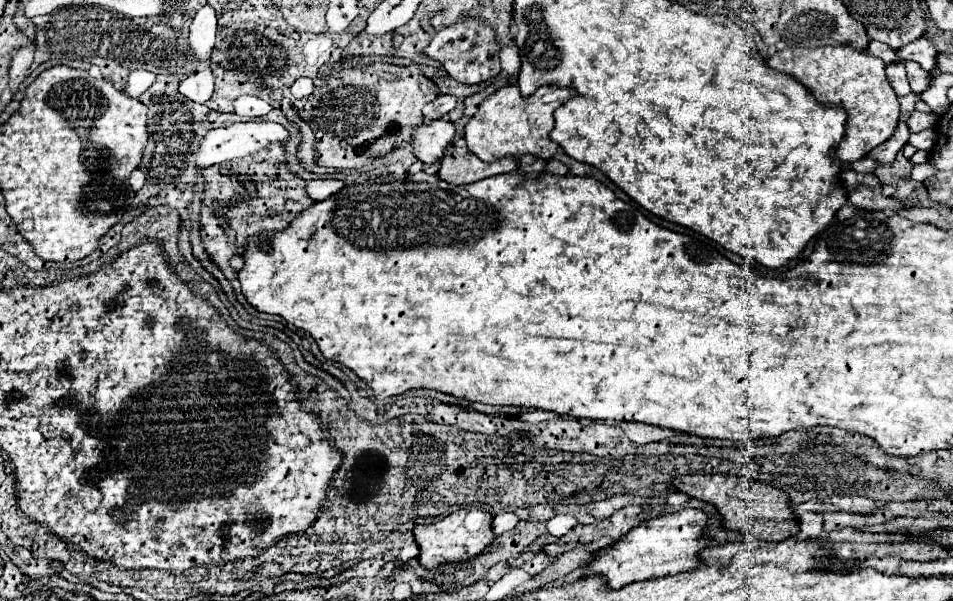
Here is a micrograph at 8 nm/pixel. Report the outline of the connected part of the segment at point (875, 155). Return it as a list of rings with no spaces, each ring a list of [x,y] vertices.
[[[901,120],[901,122],[899,122],[899,126],[897,126],[897,130],[895,130],[895,134],[893,134],[887,142],[883,142],[881,146],[873,148],[867,156],[869,156],[871,160],[875,160],[877,164],[881,164],[881,166],[891,164],[891,162],[895,160],[897,152],[907,144],[909,134],[911,134],[911,132],[909,132],[909,128],[907,128],[905,120]]]

